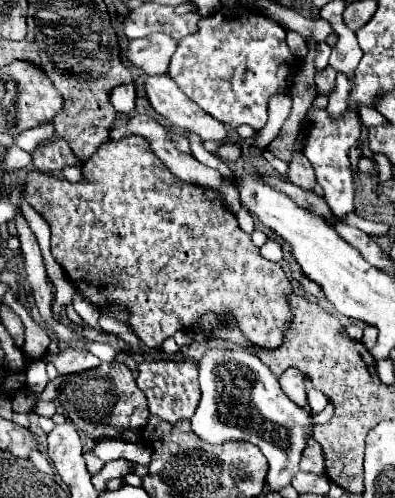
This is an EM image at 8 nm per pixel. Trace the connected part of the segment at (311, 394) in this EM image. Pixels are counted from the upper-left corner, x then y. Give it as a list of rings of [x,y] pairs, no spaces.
[[[309,389],[307,391],[307,399],[309,399],[309,405],[311,405],[311,411],[315,411],[315,413],[321,413],[325,409],[327,401],[329,401],[327,395],[317,391],[317,389]]]

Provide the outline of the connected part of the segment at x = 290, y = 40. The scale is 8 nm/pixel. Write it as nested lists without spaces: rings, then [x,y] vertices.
[[[287,31],[286,43],[288,43],[289,48],[295,53],[297,59],[302,59],[307,55],[308,48],[301,34],[295,31]]]

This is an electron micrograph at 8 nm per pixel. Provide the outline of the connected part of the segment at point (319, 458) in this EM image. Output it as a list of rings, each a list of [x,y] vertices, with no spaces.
[[[315,439],[307,441],[307,447],[301,457],[301,471],[309,473],[325,473],[325,459],[323,459],[323,447]]]

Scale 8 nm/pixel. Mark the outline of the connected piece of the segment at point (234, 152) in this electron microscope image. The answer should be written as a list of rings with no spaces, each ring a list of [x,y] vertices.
[[[225,143],[225,145],[217,147],[215,155],[221,157],[221,159],[227,159],[227,161],[235,161],[241,157],[241,149],[237,145],[233,145],[233,143]]]

